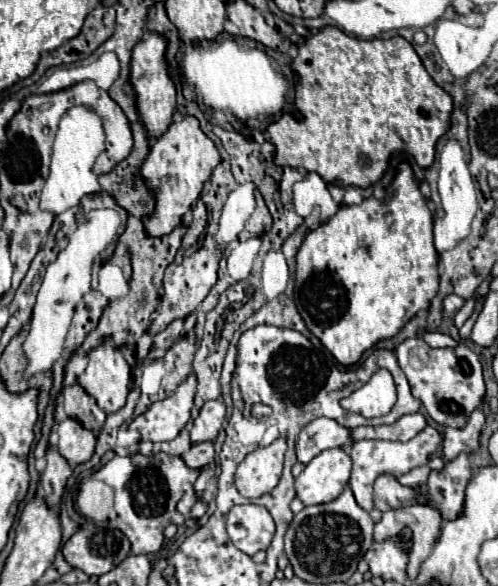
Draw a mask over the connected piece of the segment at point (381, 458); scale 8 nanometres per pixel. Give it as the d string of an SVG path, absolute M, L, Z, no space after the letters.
M427 426L423 428L415 438L411 438L409 442L389 442L389 440L359 440L351 446L351 460L353 460L353 472L351 472L351 480L349 486L355 494L357 504L371 512L373 510L373 482L381 476L381 474L389 474L389 476L401 476L405 472L409 472L411 468L423 466L427 464L429 456L437 450L437 446L441 444L441 434Z

